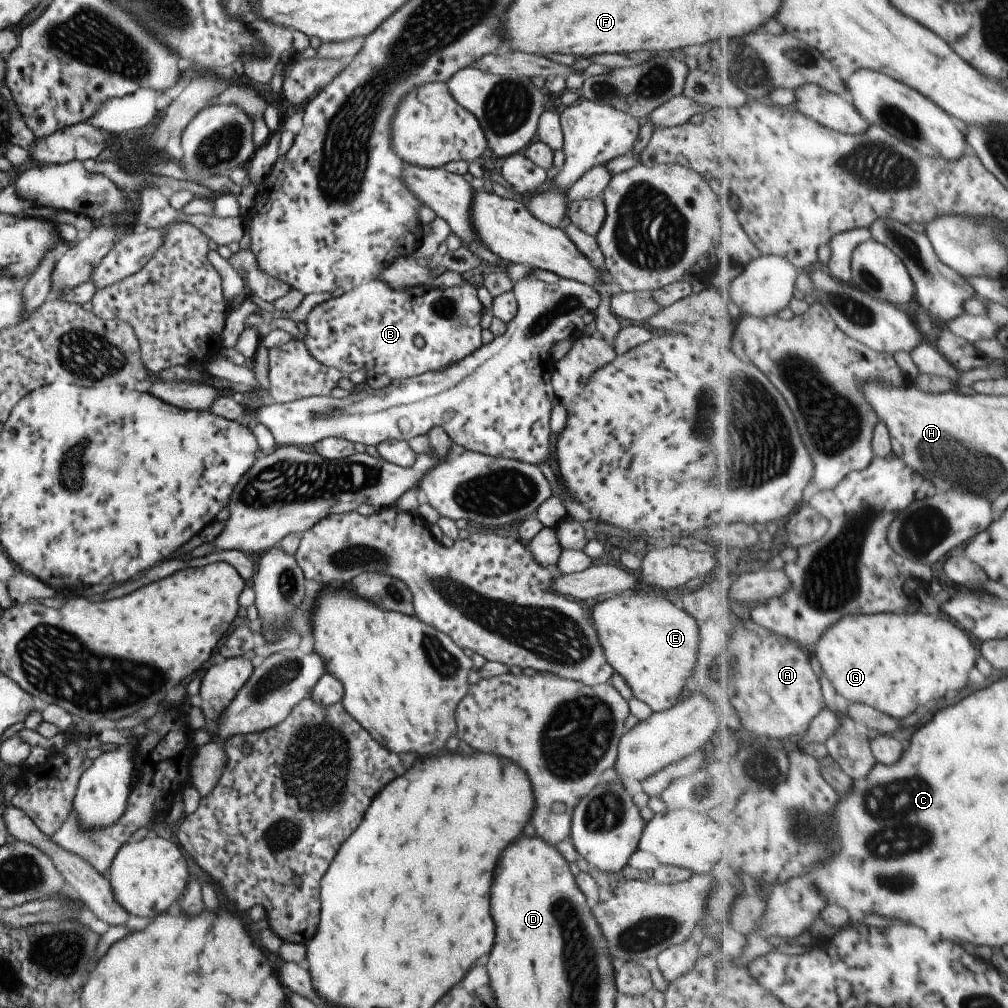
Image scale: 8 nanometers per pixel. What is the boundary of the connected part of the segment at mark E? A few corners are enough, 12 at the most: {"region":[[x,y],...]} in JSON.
{"region":[[639,590],[597,599],[604,659],[653,713],[696,659],[699,624]]}

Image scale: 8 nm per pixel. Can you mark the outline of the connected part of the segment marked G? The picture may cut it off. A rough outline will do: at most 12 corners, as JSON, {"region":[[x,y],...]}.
{"region":[[842,618],[813,652],[839,699],[898,719],[969,684],[953,620]]}

